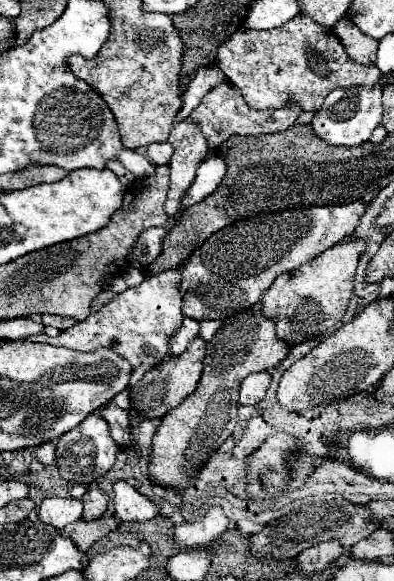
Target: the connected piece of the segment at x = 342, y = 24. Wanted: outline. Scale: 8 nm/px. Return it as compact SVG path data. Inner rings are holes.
M340 19L334 25L334 35L340 39L340 43L344 45L352 61L358 61L360 65L368 65L368 67L376 65L376 49L378 49L376 39L366 37L364 33L354 29L354 25L350 25L344 19Z

